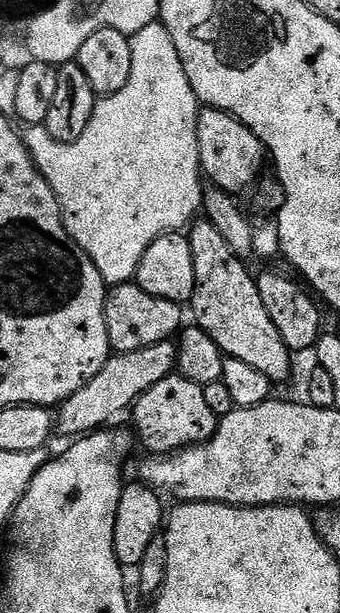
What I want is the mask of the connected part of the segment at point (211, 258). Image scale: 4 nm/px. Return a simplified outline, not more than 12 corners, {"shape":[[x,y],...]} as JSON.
{"shape":[[207,221],[187,232],[190,310],[225,356],[292,375],[256,275]]}

